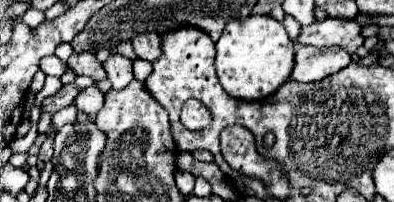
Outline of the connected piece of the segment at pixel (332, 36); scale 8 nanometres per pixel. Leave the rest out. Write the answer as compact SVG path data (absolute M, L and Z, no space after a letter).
M326 18L322 22L302 26L302 34L300 34L298 42L310 44L316 48L338 46L338 48L344 48L346 52L354 54L358 50L358 46L362 46L364 38L360 34L360 26L354 20Z

